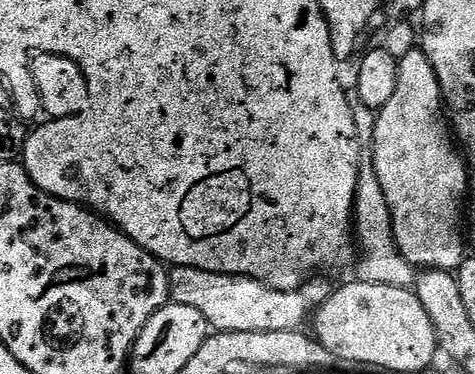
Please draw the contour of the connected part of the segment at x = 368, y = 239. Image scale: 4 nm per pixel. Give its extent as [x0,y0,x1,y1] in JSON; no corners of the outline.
[353,154,415,289]

